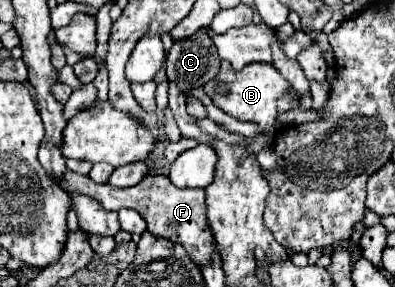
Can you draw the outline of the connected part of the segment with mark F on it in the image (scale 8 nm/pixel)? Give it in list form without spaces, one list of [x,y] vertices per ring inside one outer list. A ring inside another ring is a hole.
[[[67,170],[67,176],[63,178],[61,186],[67,192],[79,192],[79,194],[87,194],[87,196],[95,198],[105,210],[115,210],[115,212],[121,208],[137,210],[145,218],[147,230],[151,234],[155,234],[159,238],[167,238],[171,242],[179,242],[181,246],[185,246],[187,254],[199,268],[211,264],[215,246],[213,246],[209,222],[207,222],[207,204],[205,204],[203,190],[199,190],[199,188],[179,190],[171,184],[171,180],[167,176],[159,176],[159,174],[147,174],[133,188],[111,188],[109,184],[95,184],[95,182],[91,182],[89,176],[81,176],[71,170]]]

